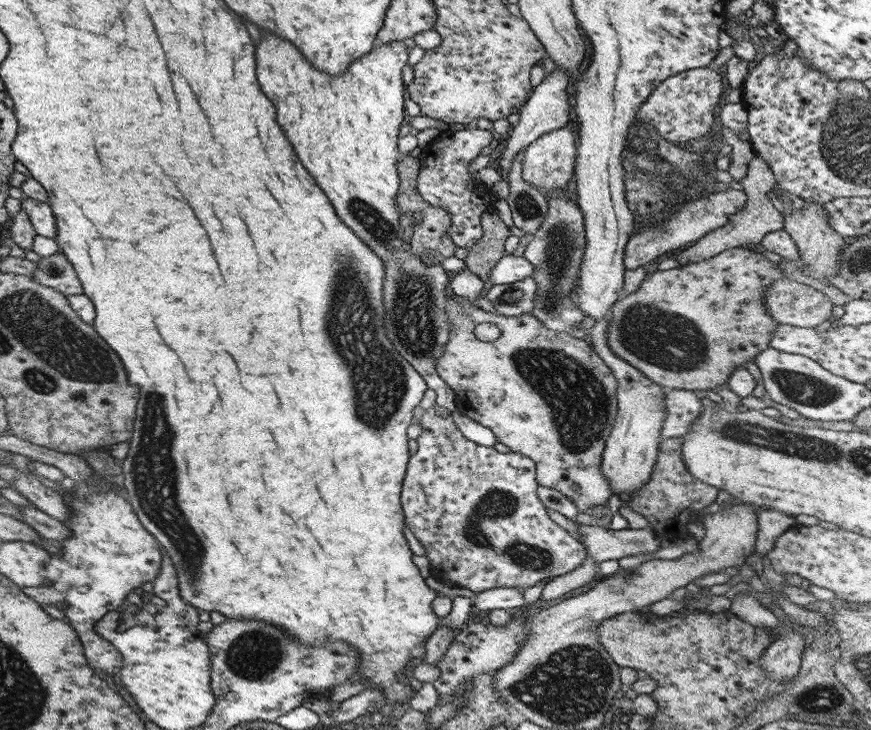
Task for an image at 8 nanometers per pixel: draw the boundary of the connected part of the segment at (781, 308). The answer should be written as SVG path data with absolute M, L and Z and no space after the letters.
M791 280L773 282L765 296L764 308L778 324L811 328L828 320L831 307L829 298L811 286Z

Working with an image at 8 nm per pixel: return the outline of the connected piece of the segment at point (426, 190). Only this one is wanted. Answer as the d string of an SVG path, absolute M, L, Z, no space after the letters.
M460 129L458 131L443 132L433 144L422 148L419 158L421 170L417 176L416 190L421 199L433 207L441 208L451 217L446 235L459 248L469 249L481 238L481 213L492 211L489 195L492 191L484 185L471 186L471 177L467 174L467 167L471 160L480 155L481 149L494 144L496 135L491 129Z

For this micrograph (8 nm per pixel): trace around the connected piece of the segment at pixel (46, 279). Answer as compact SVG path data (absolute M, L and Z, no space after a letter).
M55 252L39 258L35 263L37 270L30 276L35 283L57 290L65 296L82 293L76 273L63 253Z

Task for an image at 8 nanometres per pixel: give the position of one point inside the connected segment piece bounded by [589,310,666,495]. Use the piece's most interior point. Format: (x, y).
(630, 450)

